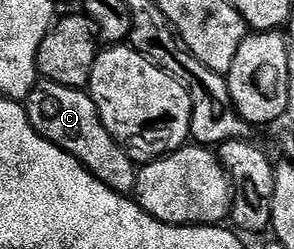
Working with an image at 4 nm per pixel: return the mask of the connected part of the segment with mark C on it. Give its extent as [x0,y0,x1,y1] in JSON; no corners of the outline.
[23,80,138,196]

